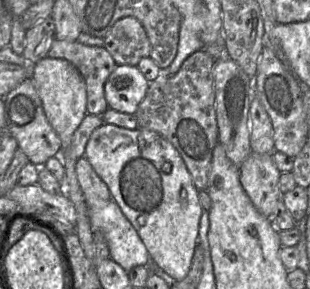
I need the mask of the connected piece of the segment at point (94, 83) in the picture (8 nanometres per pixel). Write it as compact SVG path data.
M55 38L47 57L65 59L76 67L86 84L87 113L102 116L109 108L104 93L105 82L117 66L105 47Z

